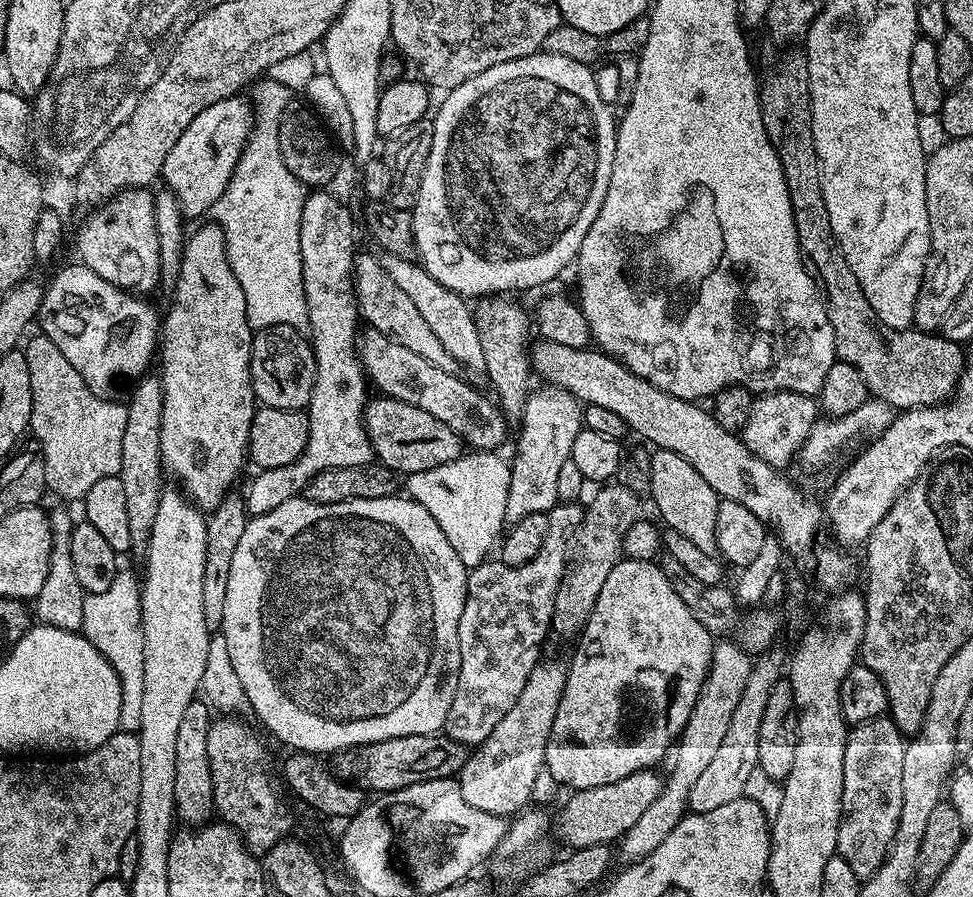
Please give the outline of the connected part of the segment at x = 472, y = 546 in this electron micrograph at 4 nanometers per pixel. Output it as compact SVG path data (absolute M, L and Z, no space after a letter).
M468 450L454 462L407 477L407 495L430 510L430 518L438 522L442 534L446 534L446 542L454 546L454 554L462 558L469 570L493 555L506 528L506 494L510 490L512 469L500 454L496 450Z

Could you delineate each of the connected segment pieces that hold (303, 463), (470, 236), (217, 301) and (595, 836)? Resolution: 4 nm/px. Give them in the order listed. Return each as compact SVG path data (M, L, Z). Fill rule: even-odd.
M312 190L304 197L304 205L302 206L302 226L300 227L300 249L302 250L302 282L304 283L304 297L306 298L306 306L308 307L308 332L310 333L310 343L312 353L316 359L316 381L314 382L314 390L312 397L306 409L308 417L308 441L306 442L306 450L296 459L290 466L278 466L277 468L266 468L257 471L256 477L248 484L248 492L243 493L244 507L248 509L249 517L261 516L262 514L270 514L270 510L274 510L274 506L282 506L282 502L287 500L297 499L303 493L304 488L310 482L310 478L314 478L314 474L318 474L322 470L334 470L342 466L362 466L363 464L371 464L374 460L372 451L372 443L368 437L368 431L364 428L364 405L369 399L370 393L367 388L370 388L369 381L366 379L364 367L360 364L358 355L358 331L356 327L361 327L362 317L360 309L356 306L356 293L354 291L354 269L356 266L356 257L358 249L356 249L356 224L352 221L352 212L345 201L339 200L338 197L332 195L328 190Z
M541 50L526 58L490 66L490 70L482 70L482 74L474 74L474 78L462 82L462 86L451 89L445 95L448 97L441 102L436 116L434 112L432 120L434 142L430 146L430 158L426 158L426 166L422 170L416 202L410 211L415 255L431 278L436 279L447 290L452 290L465 298L472 296L488 298L493 294L509 294L508 292L516 291L519 293L530 286L538 286L557 279L561 275L559 272L567 264L569 267L575 261L576 255L580 253L582 238L586 238L606 198L616 149L618 120L615 115L612 117L607 102L600 97L600 88L596 85L596 76L592 72L595 71L587 64L579 64L570 58L562 58L558 54Z
M204 222L197 232L189 231L184 242L184 253L182 254L182 266L178 270L178 282L176 288L170 293L172 305L168 308L168 317L165 315L162 320L162 343L158 348L158 361L160 369L158 375L164 384L162 394L162 458L164 467L177 480L179 487L185 496L207 514L216 509L229 492L237 487L236 479L244 468L244 460L249 459L248 439L250 438L250 422L254 418L258 401L252 389L252 375L250 374L250 362L252 361L252 337L254 329L248 325L246 318L246 294L242 294L242 286L238 286L238 278L234 278L234 270L230 270L230 262L226 254L226 238L222 230L215 222Z
M656 770L635 772L613 784L573 791L560 812L561 840L572 850L619 841L663 791L665 781L658 773Z

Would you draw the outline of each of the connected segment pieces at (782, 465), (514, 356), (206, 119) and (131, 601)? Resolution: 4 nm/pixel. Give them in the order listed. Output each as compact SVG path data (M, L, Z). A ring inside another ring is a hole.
M765 392L757 395L750 406L750 418L746 422L742 439L744 445L751 450L762 462L781 470L787 469L787 464L791 460L795 461L800 455L800 448L810 438L812 425L818 419L818 404L811 396L805 396L802 393L792 392Z
M496 296L491 300L479 301L479 305L475 305L473 309L473 315L484 355L486 378L492 382L500 398L498 406L509 427L516 428L520 425L532 388L529 384L530 378L532 379L531 357L528 351L530 339L527 338L529 330L532 330L532 322L523 305L517 301L514 303L505 300L505 297Z
M243 95L222 98L222 102L214 102L214 106L206 106L206 110L202 110L202 114L198 114L194 118L194 122L190 122L190 126L186 126L186 130L182 130L178 142L174 142L170 154L166 154L162 180L163 183L168 183L165 184L167 189L178 198L178 206L184 211L185 217L207 217L211 213L212 207L218 202L218 198L222 198L222 194L234 174L234 166L238 166L238 158L248 144L248 135L252 133L253 115L254 109Z
M117 571L114 582L101 592L85 595L82 608L82 634L114 666L122 686L122 710L120 728L126 732L139 733L142 726L142 690L144 689L144 627L140 609L140 586L142 580L132 572Z

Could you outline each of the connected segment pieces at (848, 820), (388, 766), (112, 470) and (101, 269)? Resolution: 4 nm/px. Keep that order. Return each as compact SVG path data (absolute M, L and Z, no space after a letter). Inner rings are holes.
M887 715L865 724L855 725L846 738L846 758L842 774L842 810L836 839L836 855L846 858L846 862L858 874L860 881L868 880L884 865L898 830L898 818L902 818L902 758L905 737L898 726Z
M410 734L406 738L359 744L356 748L337 752L334 756L334 771L345 784L363 788L368 794L383 794L397 792L399 788L414 786L418 782L459 777L469 755L469 745L452 740L446 734Z
M29 335L22 348L26 366L30 366L30 432L36 435L35 443L44 457L47 491L80 502L94 482L120 475L126 407L119 399L94 394L82 374L66 362L66 354L48 336L35 335Z
M127 188L93 207L76 232L79 263L85 264L98 278L133 294L148 294L160 282L158 230L154 226L153 193L148 188Z

